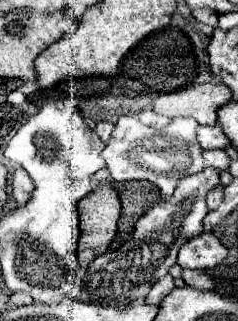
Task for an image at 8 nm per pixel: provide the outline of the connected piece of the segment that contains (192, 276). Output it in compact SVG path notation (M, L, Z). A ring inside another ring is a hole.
M183 270L183 280L193 288L213 288L213 278L203 270Z

